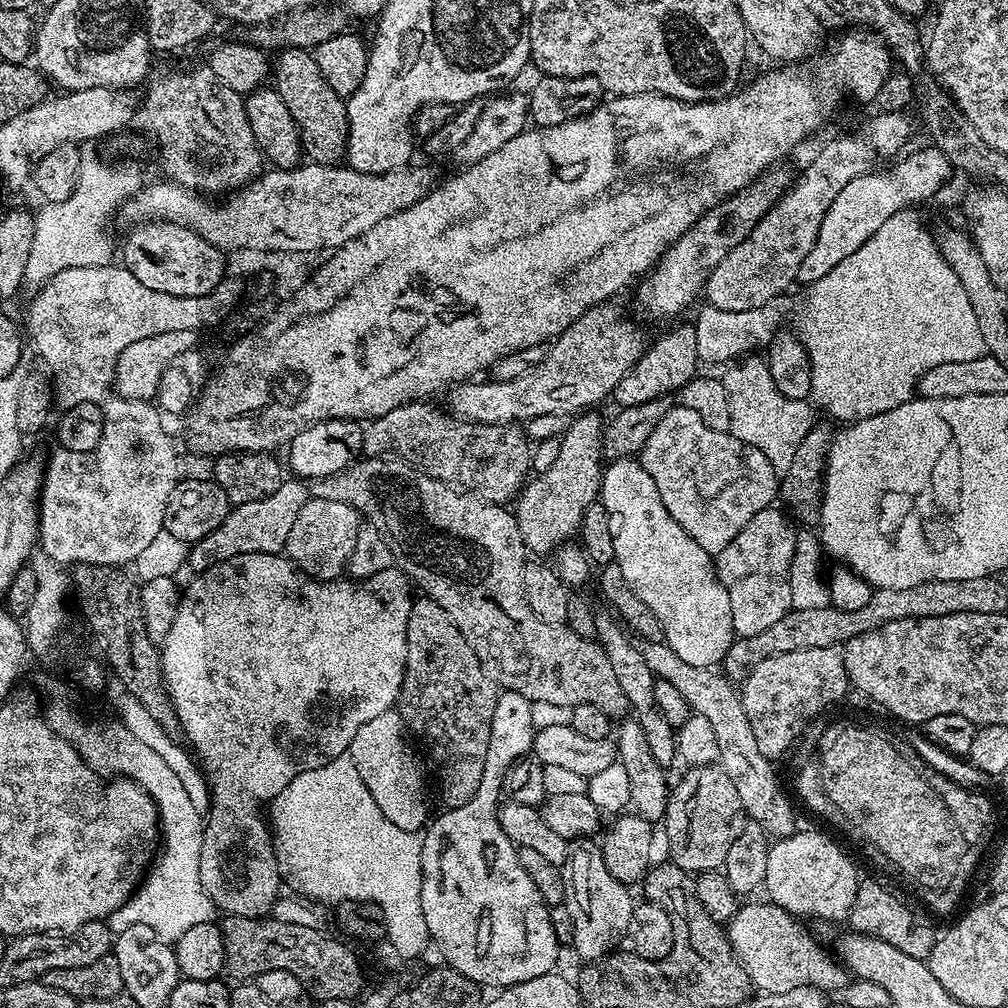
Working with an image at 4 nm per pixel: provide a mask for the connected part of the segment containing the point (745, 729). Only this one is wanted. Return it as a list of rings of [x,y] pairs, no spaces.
[[[663,642],[641,643],[640,653],[642,658],[646,658],[646,666],[650,666],[657,680],[671,682],[682,694],[682,698],[690,702],[693,713],[708,719],[710,726],[714,726],[714,735],[718,738],[719,767],[724,769],[730,782],[734,782],[734,787],[738,789],[738,798],[742,798],[747,819],[759,824],[772,838],[791,836],[797,831],[792,800],[784,793],[772,769],[775,768],[773,761],[768,760],[758,750],[758,742],[754,742],[754,730],[750,730],[750,718],[746,718],[737,685],[715,667],[694,666],[678,658],[678,654],[674,654],[674,650]]]

